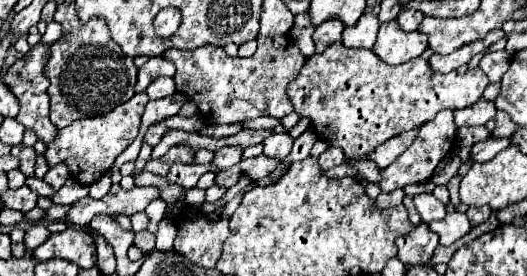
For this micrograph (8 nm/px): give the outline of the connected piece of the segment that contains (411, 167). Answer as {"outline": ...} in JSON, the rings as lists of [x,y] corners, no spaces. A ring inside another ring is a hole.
{"outline":[[[444,110],[438,112],[434,120],[426,122],[420,130],[418,136],[414,140],[414,144],[404,150],[388,168],[380,170],[380,188],[382,192],[392,192],[396,188],[404,188],[408,184],[422,184],[428,182],[434,174],[434,168],[440,164],[440,160],[452,152],[456,148],[456,124],[454,124],[454,116],[452,110]]]}

